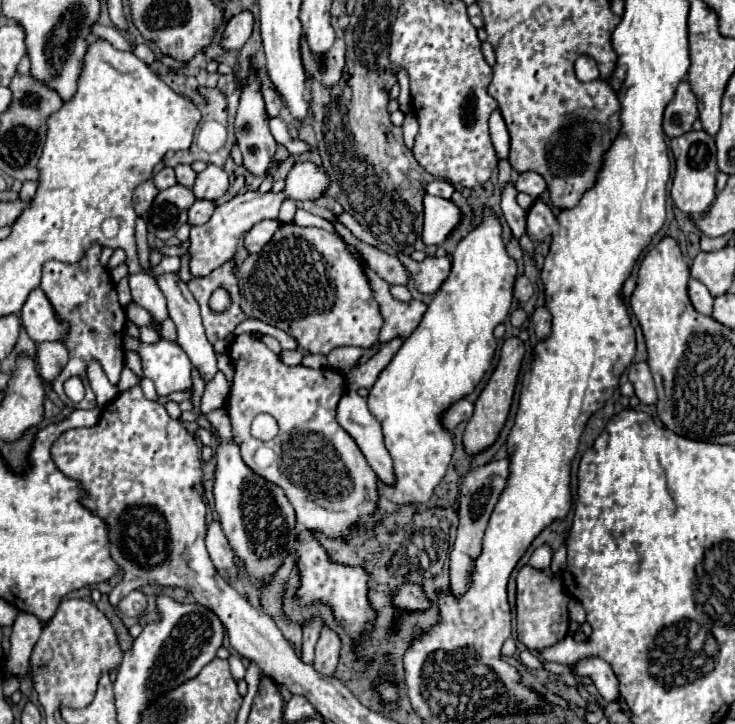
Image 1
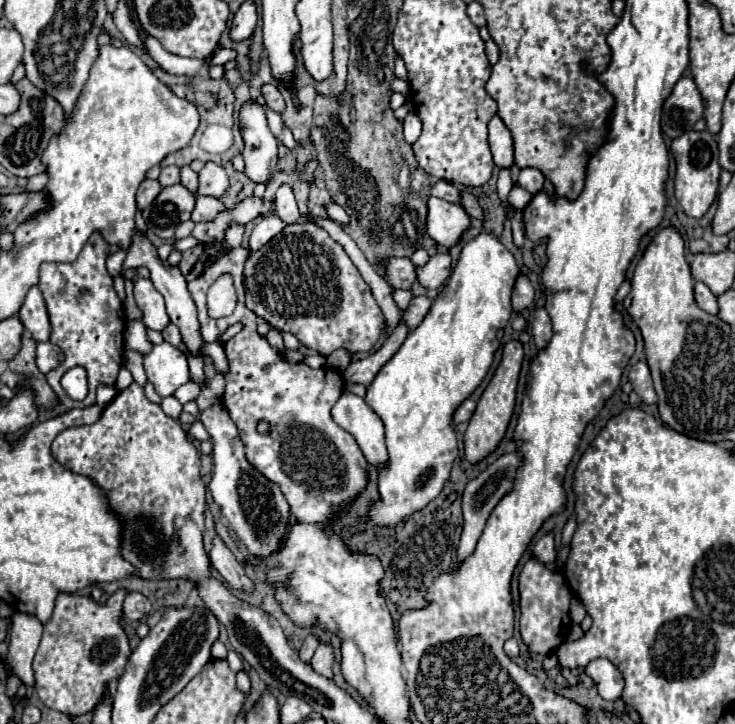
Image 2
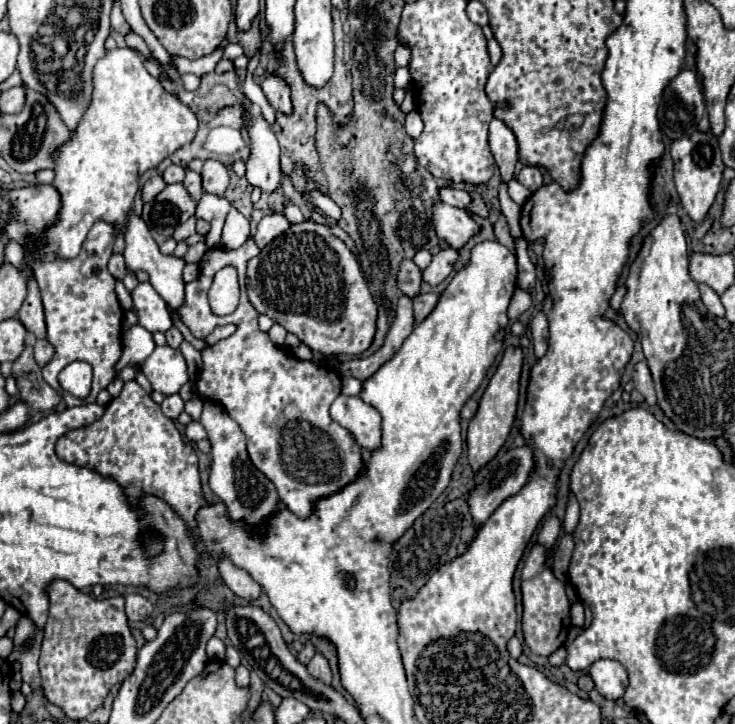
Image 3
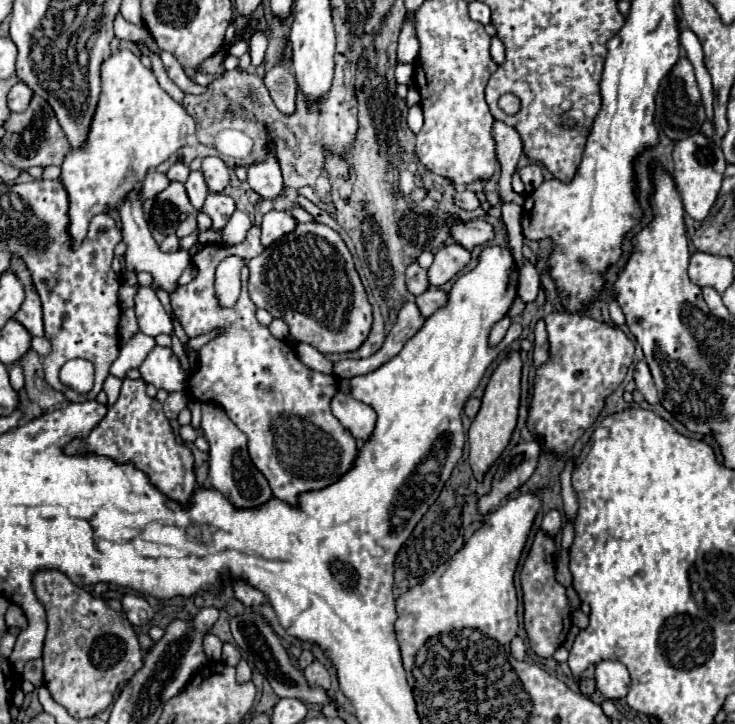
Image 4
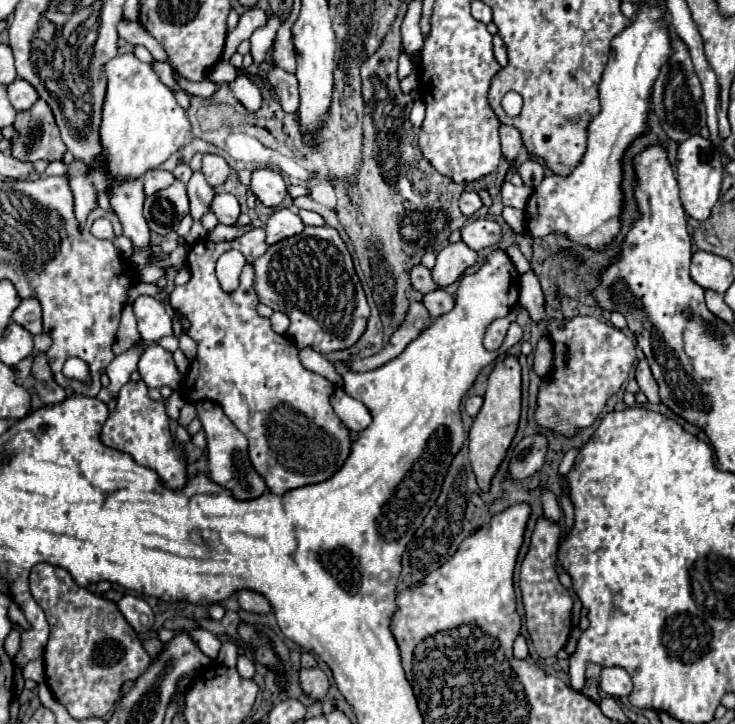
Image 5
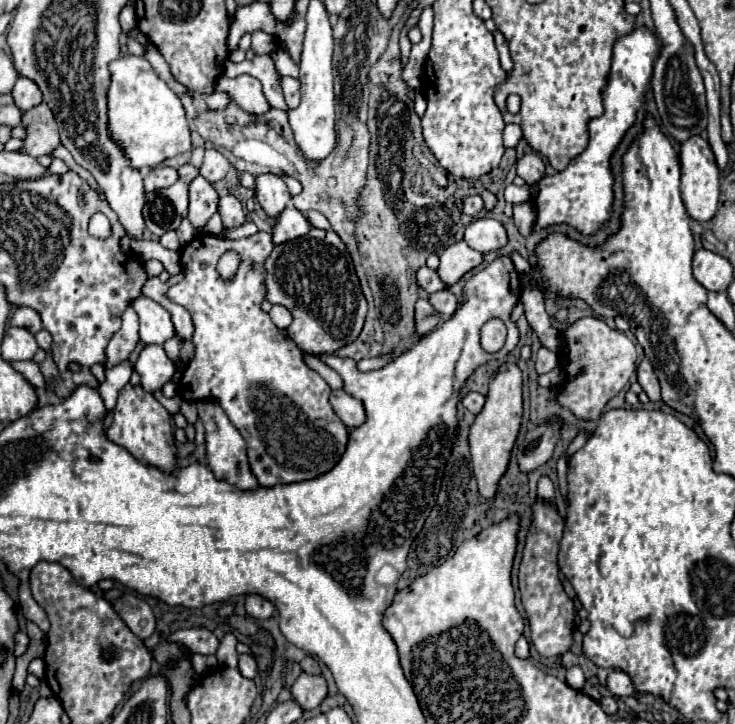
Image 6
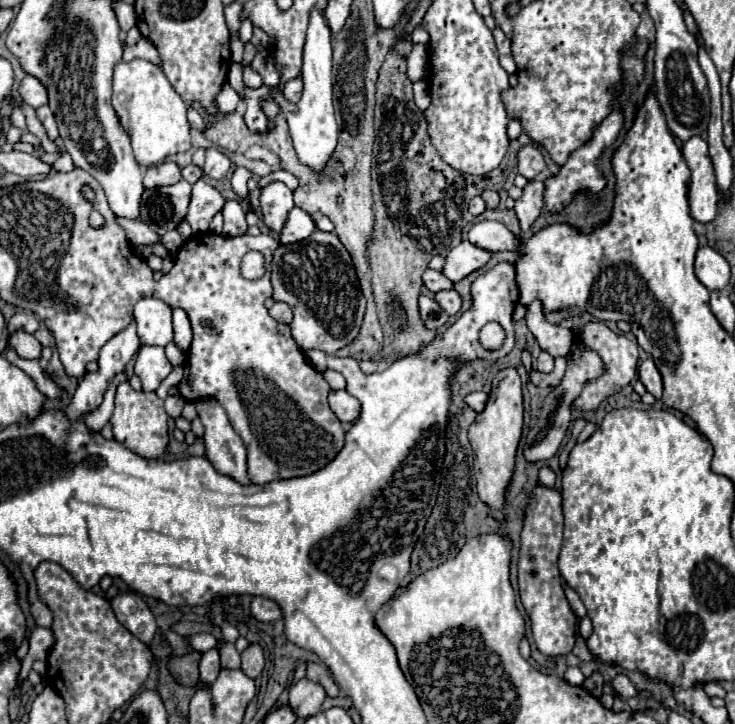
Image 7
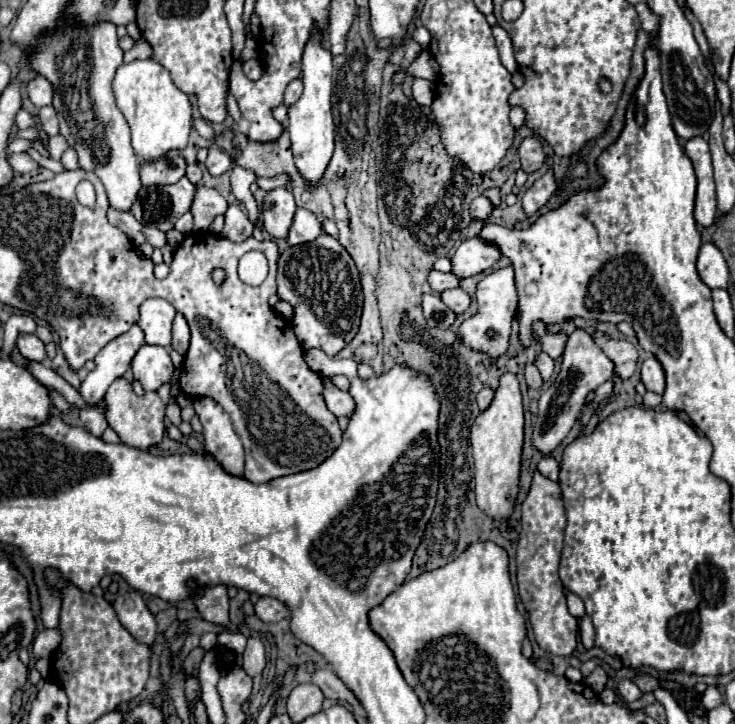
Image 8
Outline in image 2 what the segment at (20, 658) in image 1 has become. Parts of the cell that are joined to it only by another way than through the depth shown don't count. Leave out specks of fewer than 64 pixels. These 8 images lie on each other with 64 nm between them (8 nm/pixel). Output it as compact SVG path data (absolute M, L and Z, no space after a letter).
M14 612L11 619L6 662L12 668L12 672L18 674L26 686L36 684L32 660L34 660L34 654L36 654L42 634L43 625L34 616Z

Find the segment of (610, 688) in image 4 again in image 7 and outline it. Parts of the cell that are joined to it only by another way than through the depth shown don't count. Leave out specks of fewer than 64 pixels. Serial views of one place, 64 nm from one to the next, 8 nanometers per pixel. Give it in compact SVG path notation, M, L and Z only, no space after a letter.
M616 676L614 678L614 690L624 698L624 700L630 700L634 698L638 692L634 688L634 684L628 680L628 676Z

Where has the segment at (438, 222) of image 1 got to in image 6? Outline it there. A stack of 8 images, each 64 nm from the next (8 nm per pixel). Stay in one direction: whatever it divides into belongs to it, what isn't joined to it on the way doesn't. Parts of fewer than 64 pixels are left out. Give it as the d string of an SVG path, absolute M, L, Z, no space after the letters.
M494 218L472 220L466 226L464 240L478 252L486 252L486 248L504 248L508 244L508 234L504 226Z

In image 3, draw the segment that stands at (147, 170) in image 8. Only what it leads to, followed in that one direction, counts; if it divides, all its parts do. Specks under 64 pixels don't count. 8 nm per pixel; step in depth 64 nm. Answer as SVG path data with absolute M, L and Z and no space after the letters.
M160 174L152 176L150 180L146 180L144 188L142 188L142 200L152 200L154 196L157 196L166 187L166 182Z

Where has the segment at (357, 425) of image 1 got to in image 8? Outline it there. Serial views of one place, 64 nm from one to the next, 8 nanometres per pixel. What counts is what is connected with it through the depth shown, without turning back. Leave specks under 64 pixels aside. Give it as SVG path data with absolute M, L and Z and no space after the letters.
M324 378L324 400L326 400L326 406L332 414L336 416L350 416L352 410L354 410L354 400L348 392L342 392L340 388L334 386L332 378Z

